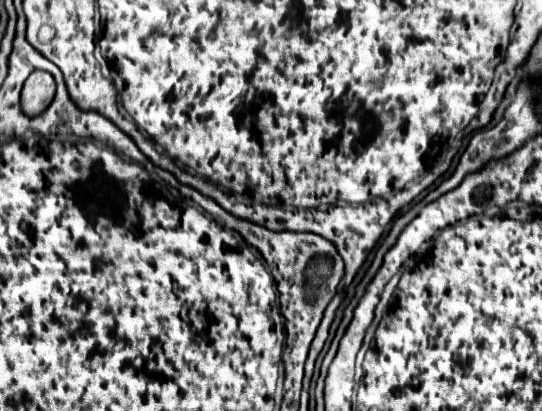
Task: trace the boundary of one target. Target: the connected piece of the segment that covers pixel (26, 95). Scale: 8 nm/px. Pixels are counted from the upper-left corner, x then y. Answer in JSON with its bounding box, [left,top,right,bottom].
[22,71,56,117]

